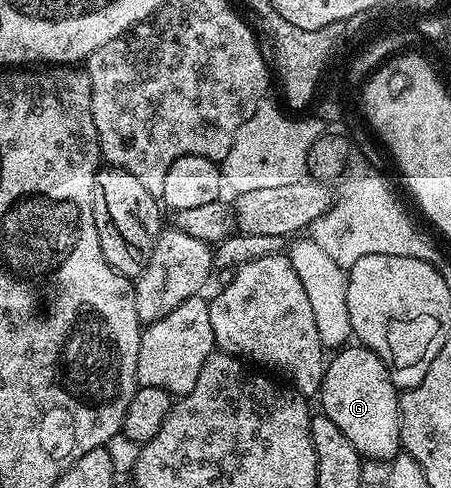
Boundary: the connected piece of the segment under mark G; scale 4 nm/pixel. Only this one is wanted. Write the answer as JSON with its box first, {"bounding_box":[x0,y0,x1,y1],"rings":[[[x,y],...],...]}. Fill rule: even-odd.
{"bounding_box":[320,347,402,461],"rings":[[[343,347],[334,357],[329,357],[326,371],[322,373],[320,401],[321,415],[332,418],[344,438],[356,446],[367,460],[391,461],[402,448],[400,434],[399,389],[394,387],[389,370],[370,348]],[[343,351],[343,352],[342,352]]]}

